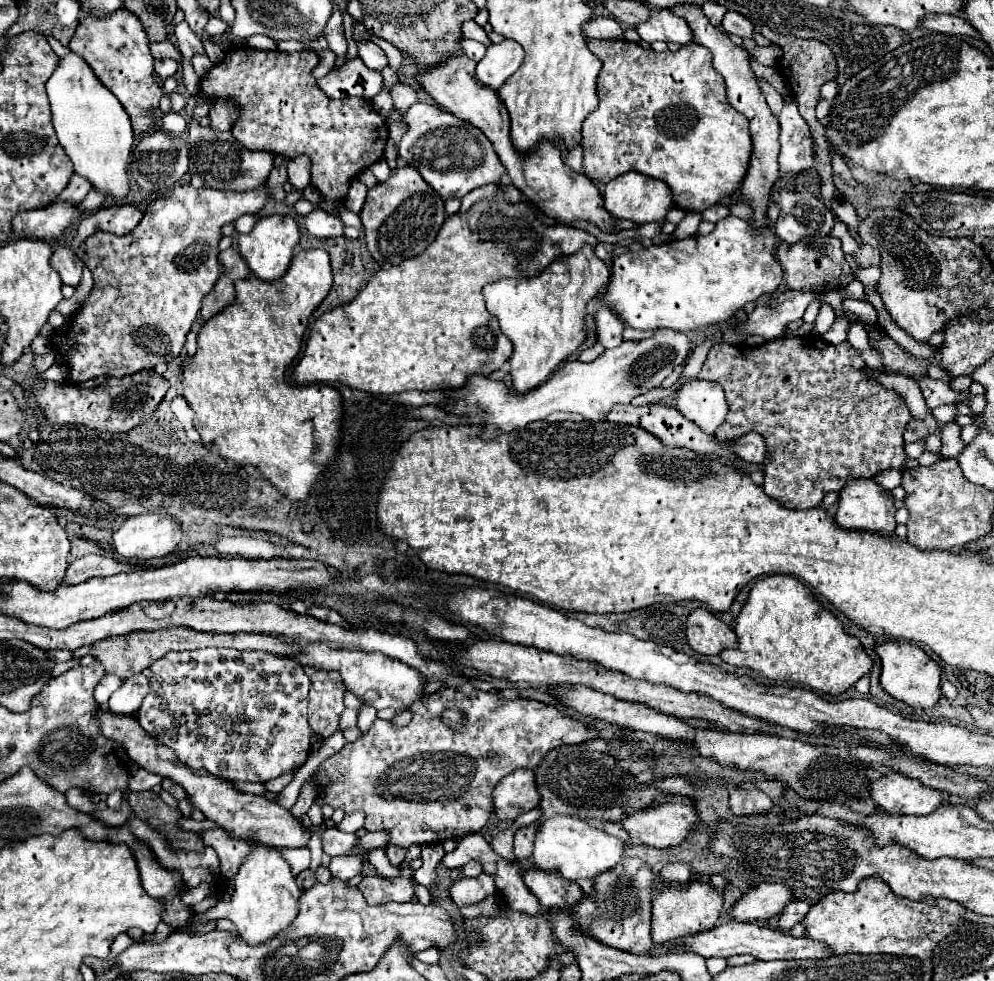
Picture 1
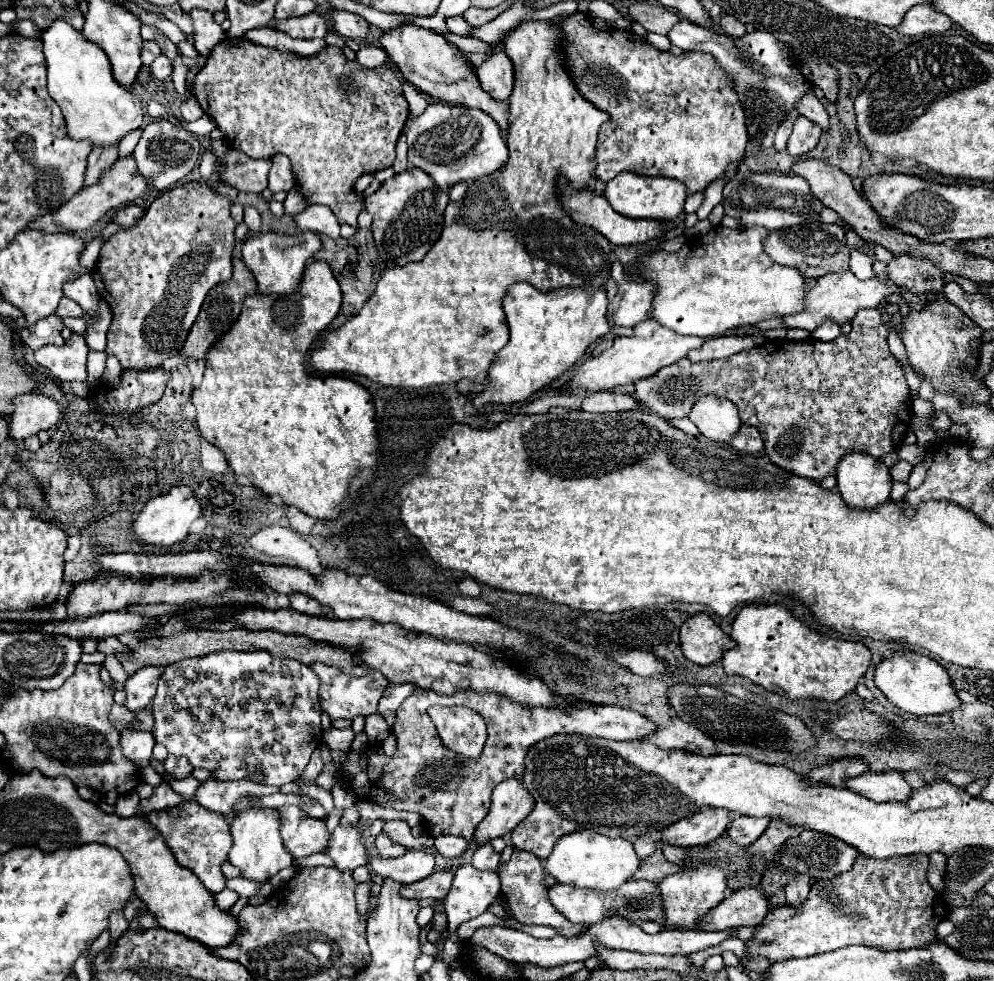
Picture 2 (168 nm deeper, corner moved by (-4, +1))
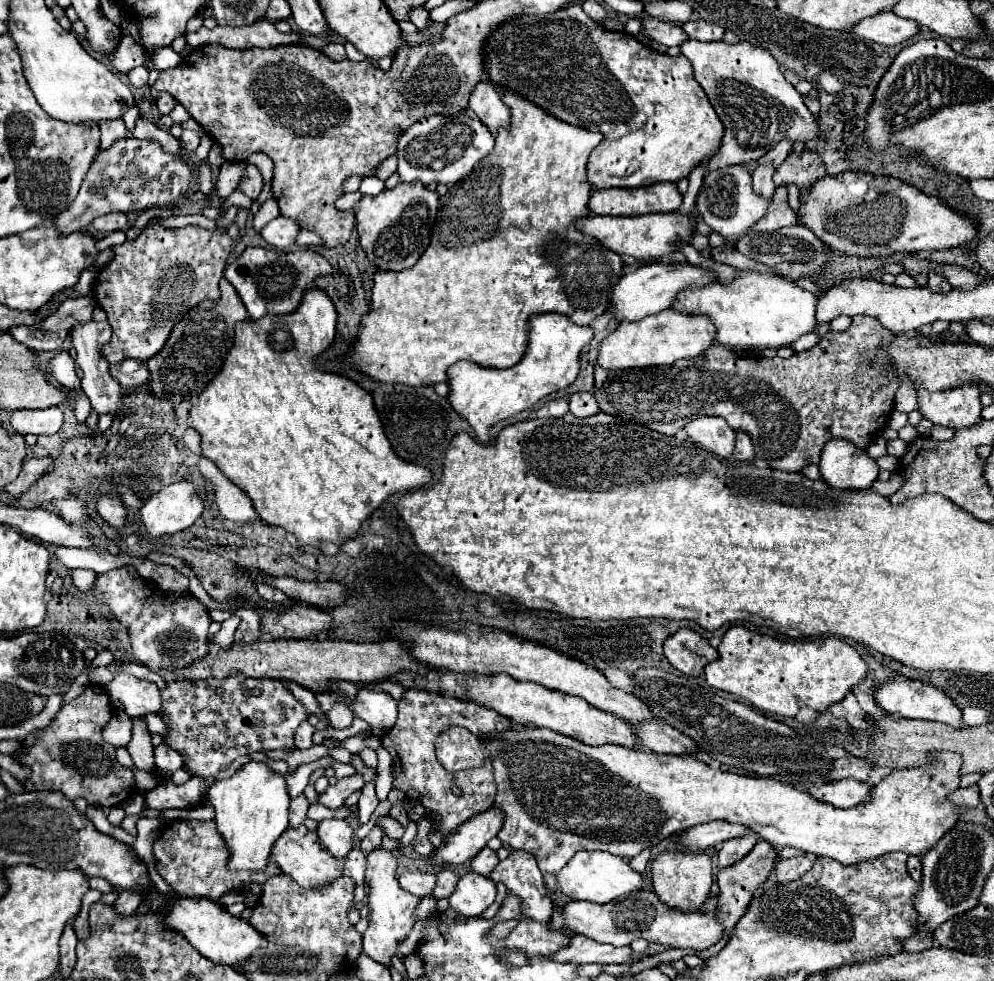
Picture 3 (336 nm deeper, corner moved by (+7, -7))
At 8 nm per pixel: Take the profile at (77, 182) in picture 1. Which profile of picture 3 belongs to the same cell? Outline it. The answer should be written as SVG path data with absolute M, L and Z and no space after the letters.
M105 121L99 125L101 129L101 145L99 145L99 153L103 149L109 149L115 141L127 137L127 129L125 129L125 123L123 121Z

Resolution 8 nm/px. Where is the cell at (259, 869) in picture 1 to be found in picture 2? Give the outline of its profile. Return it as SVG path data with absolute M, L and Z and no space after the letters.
M242 797L242 801L234 805L230 833L234 839L234 845L228 853L228 861L242 871L242 877L248 877L258 883L266 883L272 875L276 875L284 867L290 867L294 861L292 855L282 845L278 809L258 807L254 805L252 797Z

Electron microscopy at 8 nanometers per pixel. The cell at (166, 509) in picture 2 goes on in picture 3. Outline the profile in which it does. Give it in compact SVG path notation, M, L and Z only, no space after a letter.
M173 483L161 487L139 509L145 531L157 539L189 529L203 513L203 501L191 483Z

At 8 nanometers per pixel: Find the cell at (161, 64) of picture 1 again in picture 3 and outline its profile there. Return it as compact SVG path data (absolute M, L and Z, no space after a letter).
M143 65L137 67L137 69L131 69L129 75L127 75L127 79L129 79L129 83L133 87L145 87L147 85L147 79L149 79L149 69L143 67Z

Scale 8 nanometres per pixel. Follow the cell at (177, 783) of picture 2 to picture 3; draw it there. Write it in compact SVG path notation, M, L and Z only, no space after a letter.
M133 719L133 739L127 745L127 751L129 751L137 769L147 771L147 773L155 773L151 735L147 733L143 719Z

